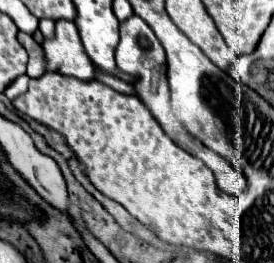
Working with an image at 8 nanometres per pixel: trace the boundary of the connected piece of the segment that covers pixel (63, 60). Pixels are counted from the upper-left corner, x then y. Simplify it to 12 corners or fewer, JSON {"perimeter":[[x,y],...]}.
{"perimeter":[[55,22],[43,40],[47,70],[93,78],[77,26]]}

